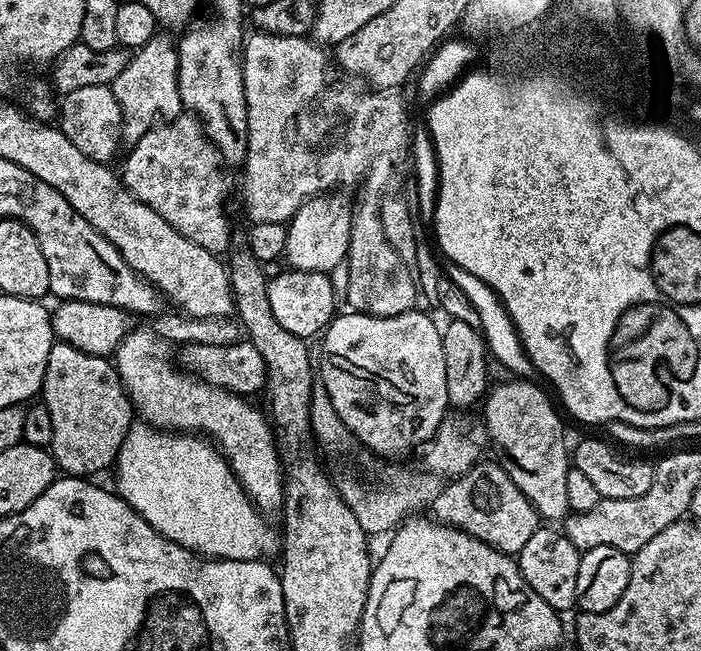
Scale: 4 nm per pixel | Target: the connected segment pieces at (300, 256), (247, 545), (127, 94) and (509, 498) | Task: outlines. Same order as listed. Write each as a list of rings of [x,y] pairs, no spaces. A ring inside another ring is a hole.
[[[321,194],[313,196],[311,200],[305,200],[295,217],[287,221],[286,244],[284,246],[283,259],[288,260],[287,267],[297,272],[326,272],[334,270],[338,262],[347,260],[348,247],[350,246],[350,234],[352,233],[353,205],[348,205],[344,196],[332,196],[336,194]]]
[[[143,422],[133,423],[116,456],[114,491],[158,534],[173,540],[178,546],[188,548],[213,560],[259,560],[272,558],[281,551],[282,536],[267,524],[259,508],[248,499],[243,486],[232,473],[232,467],[220,454],[220,449],[199,434],[177,434],[161,430]]]
[[[157,34],[154,38],[150,38],[150,42],[146,42],[146,46],[139,48],[129,59],[126,70],[118,74],[118,78],[110,87],[121,106],[123,139],[128,139],[129,145],[134,146],[150,129],[156,127],[161,118],[169,121],[181,115],[177,41],[171,40],[164,34]]]
[[[477,462],[468,472],[455,477],[436,496],[432,508],[439,523],[461,528],[499,552],[519,554],[530,542],[530,534],[541,527],[542,518],[510,478],[507,467]]]

